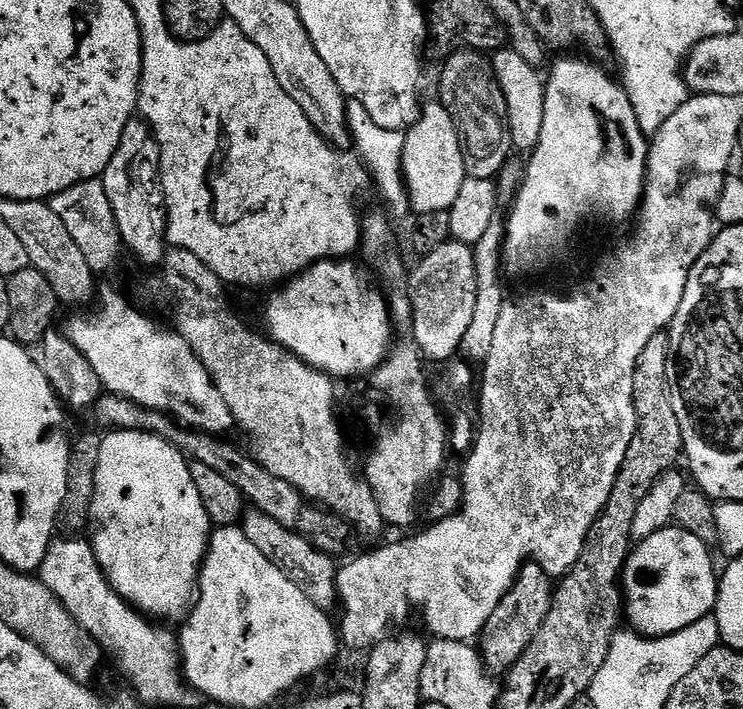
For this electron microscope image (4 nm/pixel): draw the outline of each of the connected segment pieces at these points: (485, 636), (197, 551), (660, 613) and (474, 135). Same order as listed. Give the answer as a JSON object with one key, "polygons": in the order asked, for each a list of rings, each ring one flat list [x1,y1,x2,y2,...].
{"polygons":[[[531,562,522,566,515,582,498,602,494,614,490,614,490,622,486,622,484,631,478,637,478,651,484,659,484,667,489,672,503,673,512,668,518,662,518,658,522,658,526,646,534,642,534,634,538,634,538,626,546,622,546,614,552,605,553,591,553,577,548,576,546,570,542,570,542,566]],[[112,430,100,441,98,450,98,466,94,478,94,498,90,513,90,528,93,528,90,543,94,554,100,563,100,569,104,577,110,582,110,586,137,612,156,622,168,622,164,620,183,621,187,617,198,591,200,570,204,567,204,559,208,554,208,542,214,531,214,525,206,514,206,506,202,506,202,494,198,494,198,486,194,486,194,478,190,474,190,461,179,448,176,448,163,436,155,436,149,432,135,432,134,430]],[[675,526,658,530,650,538,639,541,628,554,622,577,622,596,626,601,626,620,640,635,646,637,669,636,686,626,694,626,698,618,709,615,716,606,718,568,712,565,709,545,704,544,694,534]],[[461,48,447,57,444,69,440,72,439,103,454,118,454,126,460,129,460,149,464,155,464,171,474,178,487,180,499,177,505,164,509,163,510,154,513,155,512,130,508,122,508,103,502,94,502,86,496,81,496,69,493,61,483,52,474,48]]]}

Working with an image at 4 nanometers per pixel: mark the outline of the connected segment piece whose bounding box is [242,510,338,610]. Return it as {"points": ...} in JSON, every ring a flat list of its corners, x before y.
{"points":[[257,510,249,511,243,517,242,527,246,538,250,538,250,542,254,542,254,546,258,546,258,550,262,550,262,554,266,554,270,562,278,565,299,586,302,594,306,594,306,598,314,602,314,606,325,610,337,607,338,564,333,557,318,550,305,536,291,532,282,522,276,522,274,518]]}

